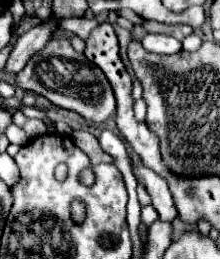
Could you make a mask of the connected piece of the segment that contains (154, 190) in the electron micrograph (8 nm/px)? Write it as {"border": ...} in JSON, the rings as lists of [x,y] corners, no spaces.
{"border":[[[134,166],[134,176],[138,182],[142,182],[146,186],[148,194],[152,196],[152,206],[158,210],[160,220],[172,222],[178,216],[178,212],[174,208],[172,194],[168,190],[166,180],[162,180],[156,172],[150,172],[146,166]]]}

